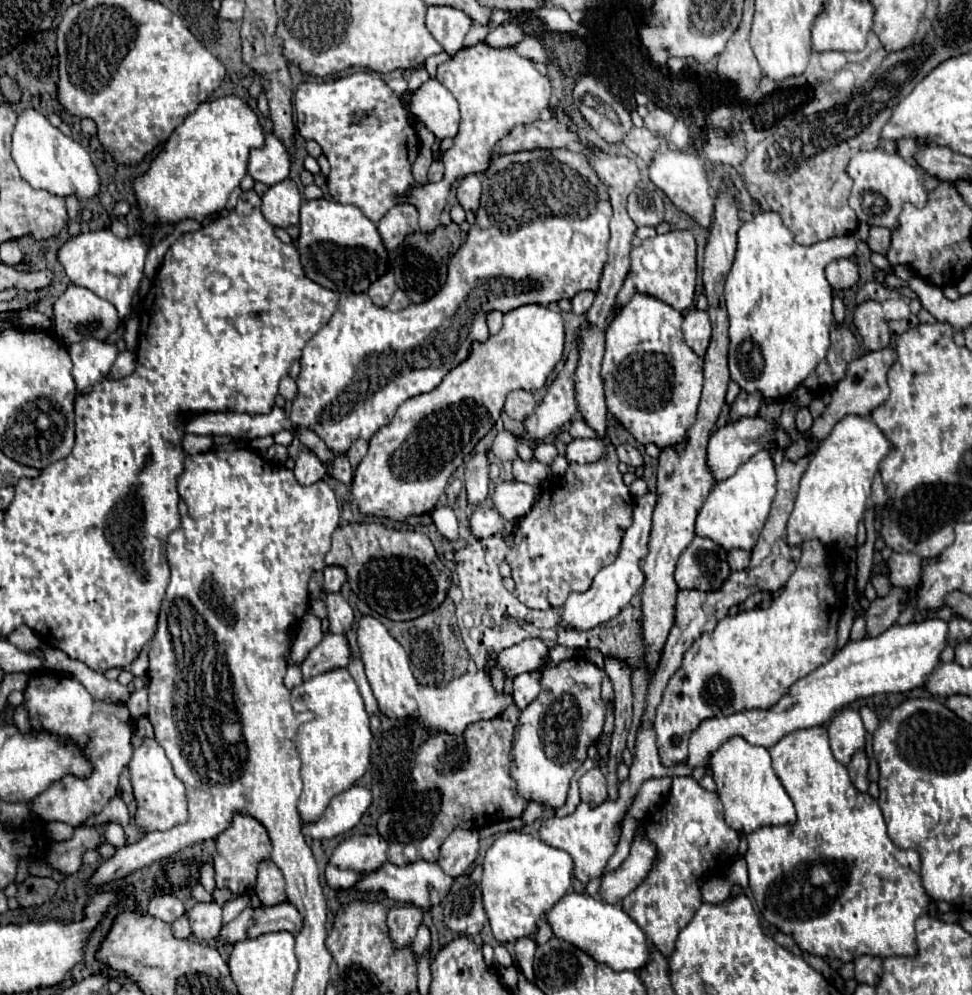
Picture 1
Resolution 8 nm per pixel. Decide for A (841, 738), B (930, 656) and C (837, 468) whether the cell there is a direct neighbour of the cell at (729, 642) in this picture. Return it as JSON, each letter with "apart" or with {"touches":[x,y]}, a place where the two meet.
{"A":"apart","B":{"touches":[753,708]},"C":{"touches":[820,542]}}

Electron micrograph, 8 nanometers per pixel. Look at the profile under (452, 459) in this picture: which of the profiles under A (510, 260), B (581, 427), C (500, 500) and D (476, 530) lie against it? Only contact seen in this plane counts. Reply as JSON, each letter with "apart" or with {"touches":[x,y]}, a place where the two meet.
{"A":{"touches":[431,390]},"B":"apart","C":"apart","D":"apart"}

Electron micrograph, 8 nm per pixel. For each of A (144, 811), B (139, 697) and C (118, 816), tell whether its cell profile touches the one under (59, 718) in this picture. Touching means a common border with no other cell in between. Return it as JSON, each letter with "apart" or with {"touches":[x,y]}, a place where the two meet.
{"A":{"touches":[131,758]},"B":{"touches":[129,710]},"C":{"touches":[102,809]}}

